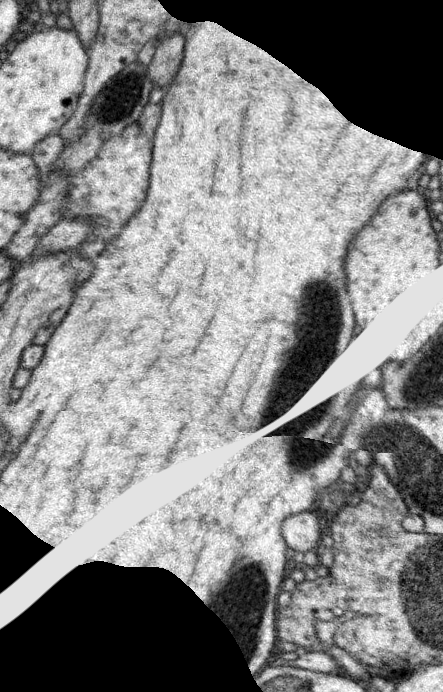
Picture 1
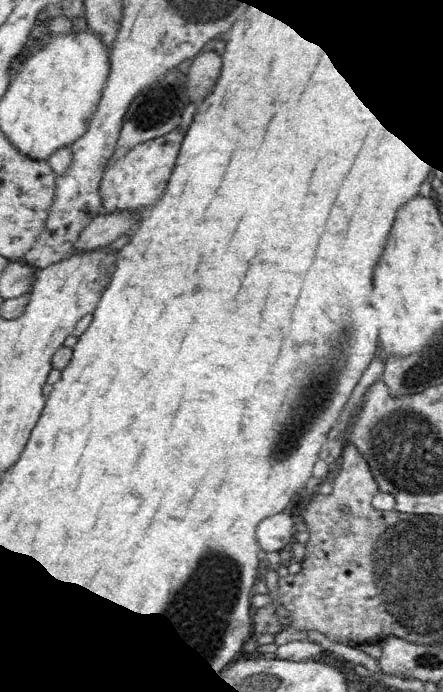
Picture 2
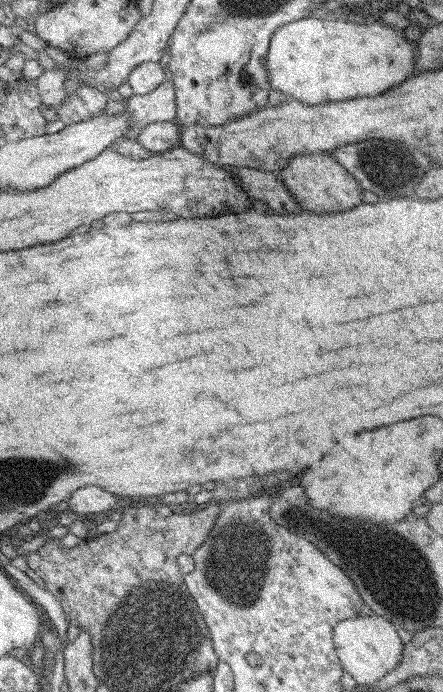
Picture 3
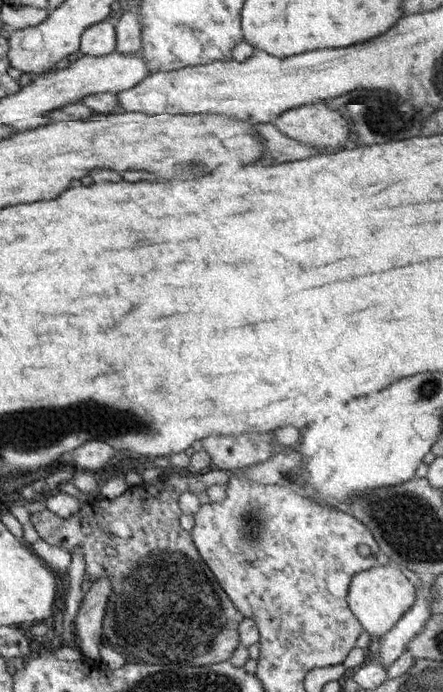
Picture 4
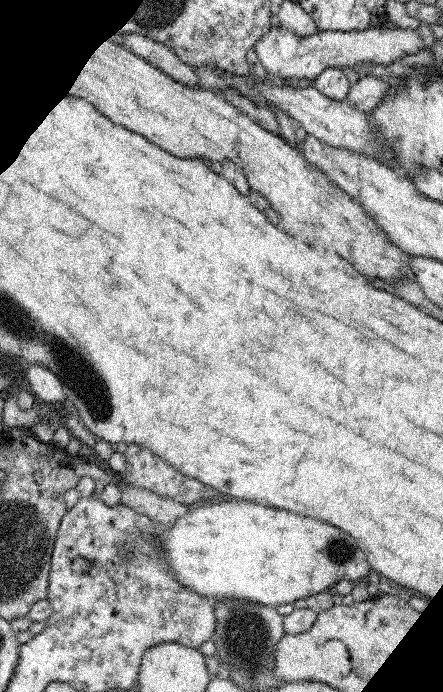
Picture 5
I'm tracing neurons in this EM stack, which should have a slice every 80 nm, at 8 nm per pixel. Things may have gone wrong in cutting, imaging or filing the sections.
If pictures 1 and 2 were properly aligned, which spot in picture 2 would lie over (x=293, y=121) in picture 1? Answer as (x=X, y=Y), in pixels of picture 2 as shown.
(x=324, y=140)

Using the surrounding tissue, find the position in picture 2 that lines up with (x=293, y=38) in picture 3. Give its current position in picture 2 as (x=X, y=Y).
(x=15, y=110)

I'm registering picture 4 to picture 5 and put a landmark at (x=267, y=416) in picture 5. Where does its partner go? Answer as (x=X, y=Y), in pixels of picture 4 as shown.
(x=273, y=337)

